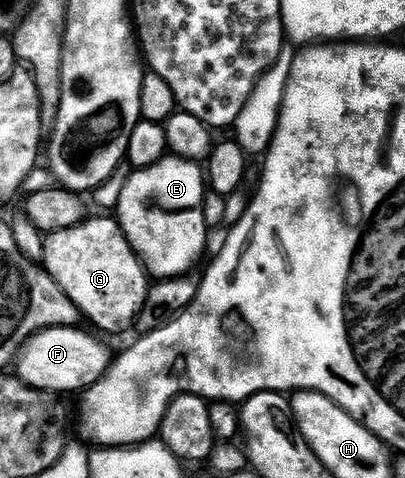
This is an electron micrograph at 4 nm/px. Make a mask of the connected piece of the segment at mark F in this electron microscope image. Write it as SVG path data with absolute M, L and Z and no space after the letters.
M56 326L53 330L34 334L17 355L17 377L34 390L52 392L83 392L97 380L101 380L113 361L112 355L107 355L106 348L94 338L94 333L86 334L79 329Z

